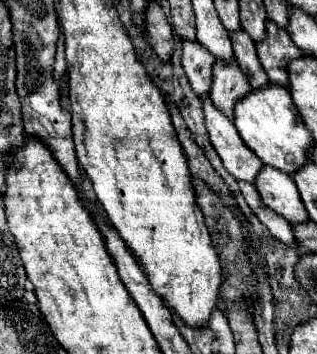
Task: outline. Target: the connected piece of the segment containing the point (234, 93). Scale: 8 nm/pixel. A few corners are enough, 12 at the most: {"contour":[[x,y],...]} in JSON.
{"contour":[[215,62],[209,98],[233,122],[233,108],[251,92],[247,76]]}

